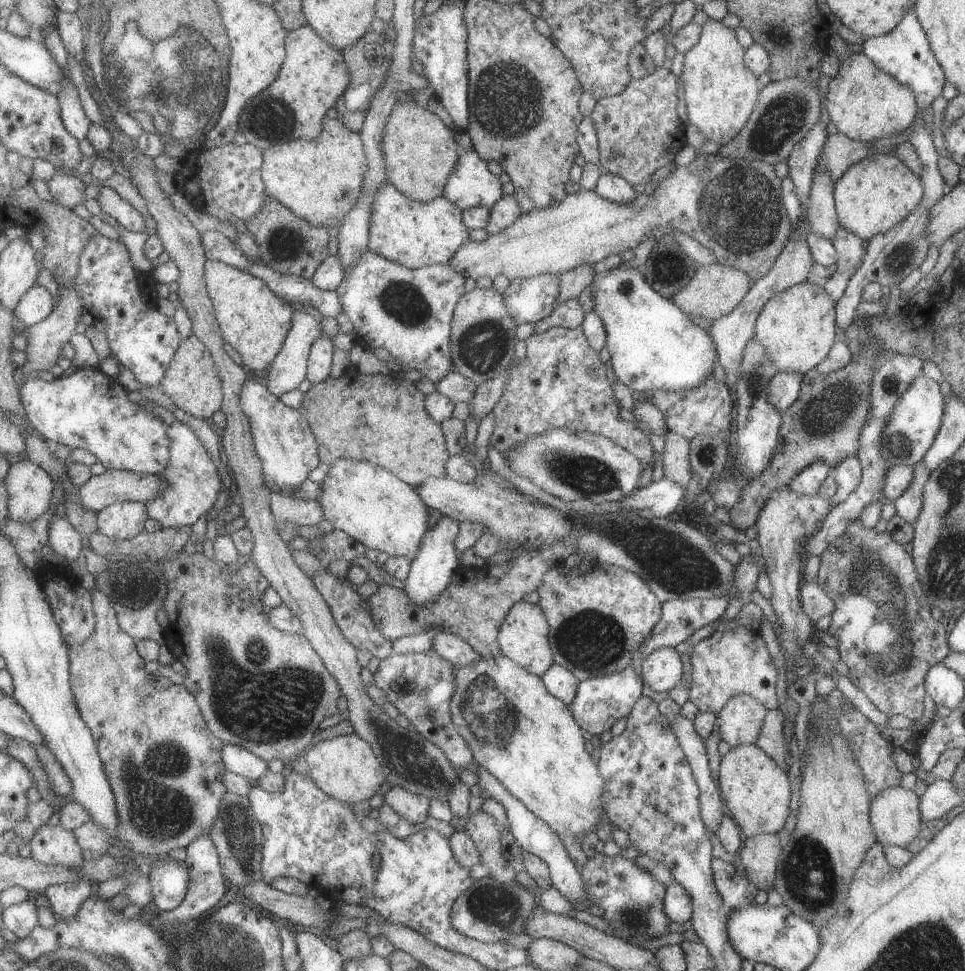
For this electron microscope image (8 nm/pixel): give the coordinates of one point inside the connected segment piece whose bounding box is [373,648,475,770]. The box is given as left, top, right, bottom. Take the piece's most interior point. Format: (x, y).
(421, 686)

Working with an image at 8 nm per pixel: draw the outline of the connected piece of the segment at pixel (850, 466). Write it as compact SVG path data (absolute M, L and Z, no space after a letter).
M855 455L845 457L831 469L830 474L836 482L835 494L829 499L830 506L834 507L857 488L861 476L860 462Z

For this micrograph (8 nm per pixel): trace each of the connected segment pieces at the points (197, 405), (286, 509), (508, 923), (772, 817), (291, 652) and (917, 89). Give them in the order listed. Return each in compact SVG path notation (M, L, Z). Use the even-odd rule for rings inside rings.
M195 334L182 339L173 366L167 370L165 378L160 382L160 388L173 400L181 416L191 414L199 419L213 418L224 406L224 388L214 356Z
M273 492L271 495L272 511L278 521L295 523L298 526L317 526L325 519L324 510L317 500L298 499L293 495Z
M489 876L476 880L474 886L457 899L452 921L455 928L469 938L484 943L507 943L513 934L527 934L527 923L539 908L539 898L529 887L516 881L502 883Z
M754 743L731 747L720 760L715 763L718 767L718 782L720 795L725 810L737 823L743 836L750 837L759 833L778 833L784 828L789 813L789 780L787 773L783 772L763 751Z
M183 549L177 556L170 558L169 560L165 559L161 562L161 566L164 568L165 576L168 578L169 585L169 598L167 598L167 612L169 612L169 616L179 616L177 620L173 620L173 624L170 625L166 634L167 634L167 645L172 651L175 651L175 655L177 660L179 660L187 670L187 676L184 679L183 684L197 697L197 702L200 704L201 712L204 712L205 720L208 721L209 728L221 739L224 740L225 743L231 743L234 745L239 745L245 747L247 750L253 751L257 756L265 759L267 762L270 760L275 760L279 758L279 760L283 761L286 765L289 764L292 760L295 760L297 756L301 756L301 754L307 752L310 749L311 744L315 742L317 731L319 731L319 724L327 718L327 716L333 716L333 714L337 714L339 712L339 698L344 696L343 689L341 688L340 682L333 676L332 672L329 672L328 665L325 664L325 661L319 656L319 653L313 648L313 645L309 642L309 639L303 634L295 634L290 632L283 632L281 629L275 628L273 623L269 620L270 614L267 612L267 606L264 603L264 596L266 591L269 588L270 582L269 579L264 575L264 572L261 572L260 568L257 568L254 559L252 558L247 564L240 565L239 568L234 569L230 564L225 564L220 560L217 560L215 557L213 559L207 558L203 553L195 553L194 555L187 554Z
M912 8L891 32L868 37L862 43L863 50L876 67L896 78L901 84L907 85L915 95L917 110L924 107L937 96L941 95L941 87L945 84L945 75L939 63L934 59L928 47L925 33Z

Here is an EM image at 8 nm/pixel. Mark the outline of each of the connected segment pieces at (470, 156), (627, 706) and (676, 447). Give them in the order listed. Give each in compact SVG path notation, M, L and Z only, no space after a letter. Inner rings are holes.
M475 149L462 151L457 166L449 177L443 195L464 211L478 206L486 206L492 209L493 205L496 205L498 200L505 196L501 179L489 170L489 164L481 158L481 155Z
M629 664L619 672L580 681L576 699L568 707L582 729L592 735L601 735L610 730L617 719L626 718L631 714L636 700L642 695L642 688L643 681Z
M669 430L666 431L662 439L664 441L661 455L662 476L685 491L692 474L688 461L689 441Z

